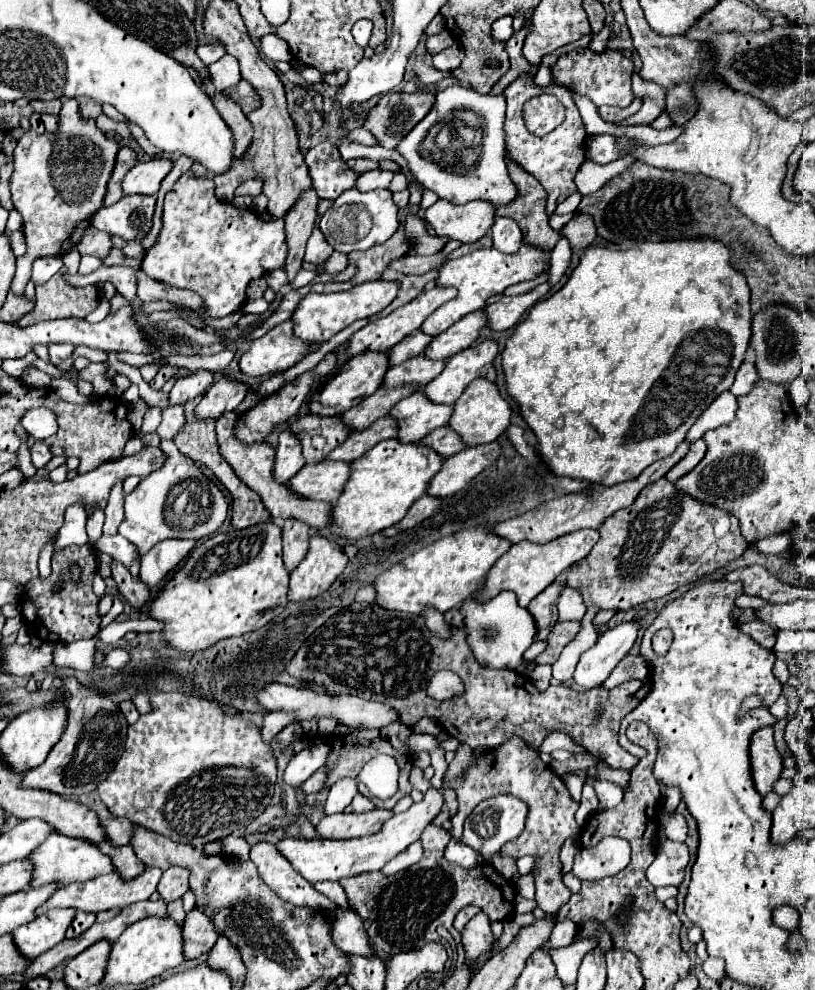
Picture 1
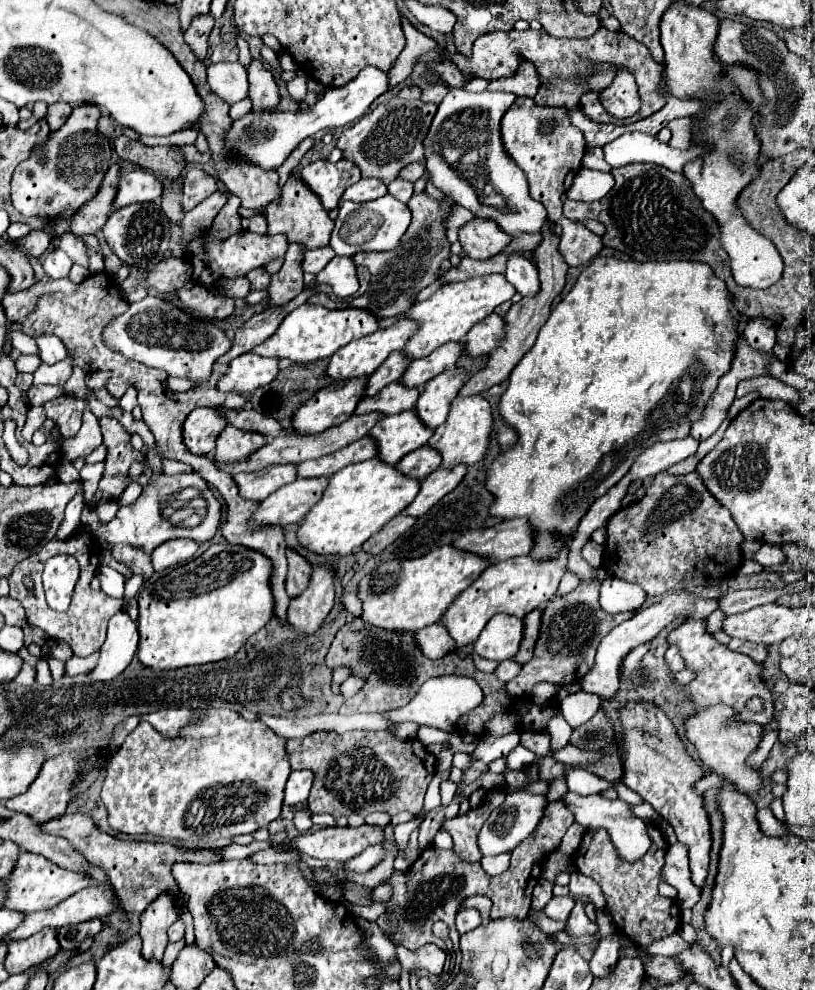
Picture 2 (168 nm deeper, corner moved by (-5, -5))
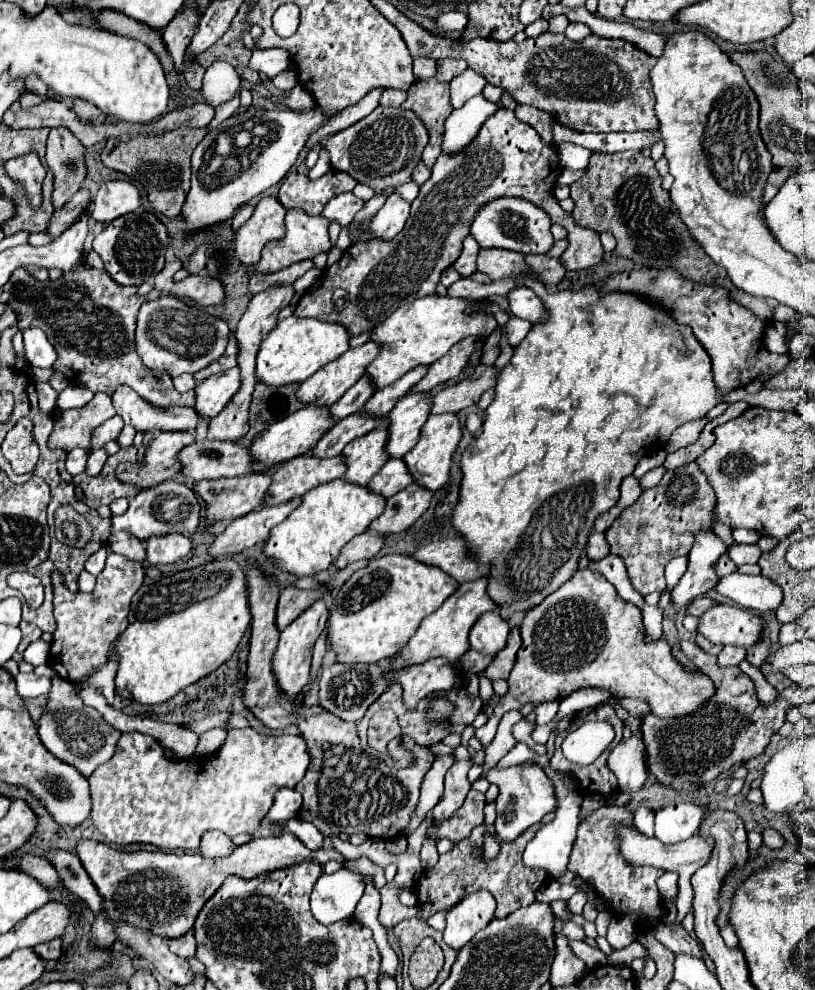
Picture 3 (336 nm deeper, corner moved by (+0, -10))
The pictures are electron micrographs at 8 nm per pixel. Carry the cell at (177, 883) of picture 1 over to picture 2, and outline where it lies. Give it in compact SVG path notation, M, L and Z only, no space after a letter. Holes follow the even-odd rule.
M170 891L158 895L158 899L154 899L154 903L150 903L150 907L140 915L140 937L144 943L144 957L162 959L162 953L168 943L166 929L178 919L178 915L178 901L174 899L174 895L170 895Z

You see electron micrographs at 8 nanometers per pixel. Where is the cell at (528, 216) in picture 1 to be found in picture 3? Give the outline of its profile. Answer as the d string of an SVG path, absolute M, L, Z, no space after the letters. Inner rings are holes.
M479 364L475 368L475 372L461 380L455 386L447 386L443 388L431 402L431 414L445 414L445 412L453 412L457 414L459 410L465 410L473 404L479 402L481 394L489 388L495 386L499 372L495 370L495 366L485 366Z

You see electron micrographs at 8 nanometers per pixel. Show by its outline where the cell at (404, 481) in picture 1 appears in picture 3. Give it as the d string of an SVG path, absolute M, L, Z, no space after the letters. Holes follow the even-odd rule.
M341 478L331 480L309 490L301 498L301 504L291 512L291 516L271 530L263 552L273 560L277 568L287 574L293 574L297 578L315 576L317 572L327 570L329 564L339 556L341 548L351 538L365 532L369 524L383 512L383 508L383 496L377 496L363 486L349 484Z

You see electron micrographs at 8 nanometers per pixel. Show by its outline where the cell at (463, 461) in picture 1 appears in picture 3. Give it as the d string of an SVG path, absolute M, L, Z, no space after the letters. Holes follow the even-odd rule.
M409 484L387 500L385 512L377 520L373 520L369 532L389 536L407 530L427 510L429 500L431 492L423 490L419 484Z

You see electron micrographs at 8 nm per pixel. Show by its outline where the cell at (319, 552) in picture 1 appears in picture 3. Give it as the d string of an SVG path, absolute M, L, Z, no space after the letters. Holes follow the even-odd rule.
M317 600L311 608L307 608L297 620L293 620L283 632L281 632L281 638L279 638L279 644L277 644L277 650L273 654L273 676L275 676L275 682L277 682L277 688L281 688L281 694L285 698L293 698L297 696L303 686L307 684L309 680L309 664L311 664L311 654L313 654L313 646L319 638L319 634L325 630L327 626L327 606L323 600Z

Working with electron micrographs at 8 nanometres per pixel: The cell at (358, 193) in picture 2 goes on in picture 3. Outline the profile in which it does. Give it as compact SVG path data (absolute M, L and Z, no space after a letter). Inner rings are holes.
M339 194L339 196L335 196L335 198L331 198L327 204L325 204L325 208L323 208L323 212L321 212L321 216L325 216L327 220L331 220L331 222L337 222L339 226L349 226L351 224L351 220L353 220L353 216L363 208L363 200L359 200L355 194Z

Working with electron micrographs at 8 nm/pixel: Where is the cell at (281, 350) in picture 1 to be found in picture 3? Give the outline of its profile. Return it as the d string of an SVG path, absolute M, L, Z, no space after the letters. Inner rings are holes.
M231 368L225 372L219 372L215 376L209 376L207 380L199 382L195 386L195 410L199 416L211 420L217 416L225 404L233 398L233 394L239 390L239 368Z

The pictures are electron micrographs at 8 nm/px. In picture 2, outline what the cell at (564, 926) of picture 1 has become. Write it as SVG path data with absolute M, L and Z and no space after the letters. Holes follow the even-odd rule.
M576 903L576 907L570 913L570 919L566 921L566 933L574 939L574 937L584 937L584 935L592 935L596 933L596 925L586 917L582 903Z

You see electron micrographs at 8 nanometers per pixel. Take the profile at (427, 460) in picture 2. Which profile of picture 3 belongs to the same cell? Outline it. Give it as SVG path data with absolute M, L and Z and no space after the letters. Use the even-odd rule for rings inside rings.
M393 458L393 460L387 460L387 464L383 464L381 472L377 472L373 480L369 480L367 488L385 498L391 498L393 494L397 494L401 488L407 488L409 484L413 484L413 478L407 472L405 462Z

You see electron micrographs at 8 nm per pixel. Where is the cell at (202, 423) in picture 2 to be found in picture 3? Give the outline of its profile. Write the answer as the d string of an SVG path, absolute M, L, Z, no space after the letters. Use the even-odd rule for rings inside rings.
M161 432L145 450L143 462L117 466L117 480L133 484L141 490L169 480L181 470L177 452L195 440L189 432Z

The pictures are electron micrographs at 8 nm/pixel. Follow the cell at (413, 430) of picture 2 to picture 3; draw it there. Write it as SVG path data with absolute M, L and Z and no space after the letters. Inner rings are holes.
M375 428L373 432L349 442L343 448L347 472L345 472L345 482L351 484L361 484L365 486L377 470L389 460L385 452L385 440L387 440L387 430L385 428Z

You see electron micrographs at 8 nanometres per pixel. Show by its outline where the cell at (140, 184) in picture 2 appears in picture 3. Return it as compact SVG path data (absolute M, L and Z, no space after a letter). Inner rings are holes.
M113 180L101 184L93 204L91 218L97 222L111 222L141 206L141 194L129 180Z

